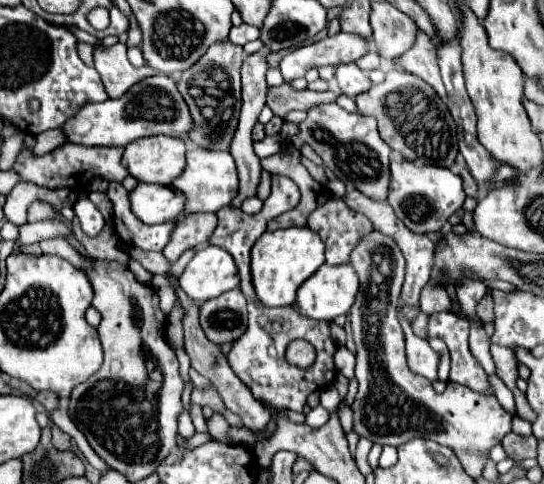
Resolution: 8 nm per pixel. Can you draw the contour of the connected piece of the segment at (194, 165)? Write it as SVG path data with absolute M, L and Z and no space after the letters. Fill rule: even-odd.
M193 147L187 151L187 167L185 171L171 183L173 187L181 189L187 197L185 213L197 213L197 211L211 211L217 213L221 207L229 205L233 197L239 191L239 177L237 167L227 151L205 151L201 147Z

